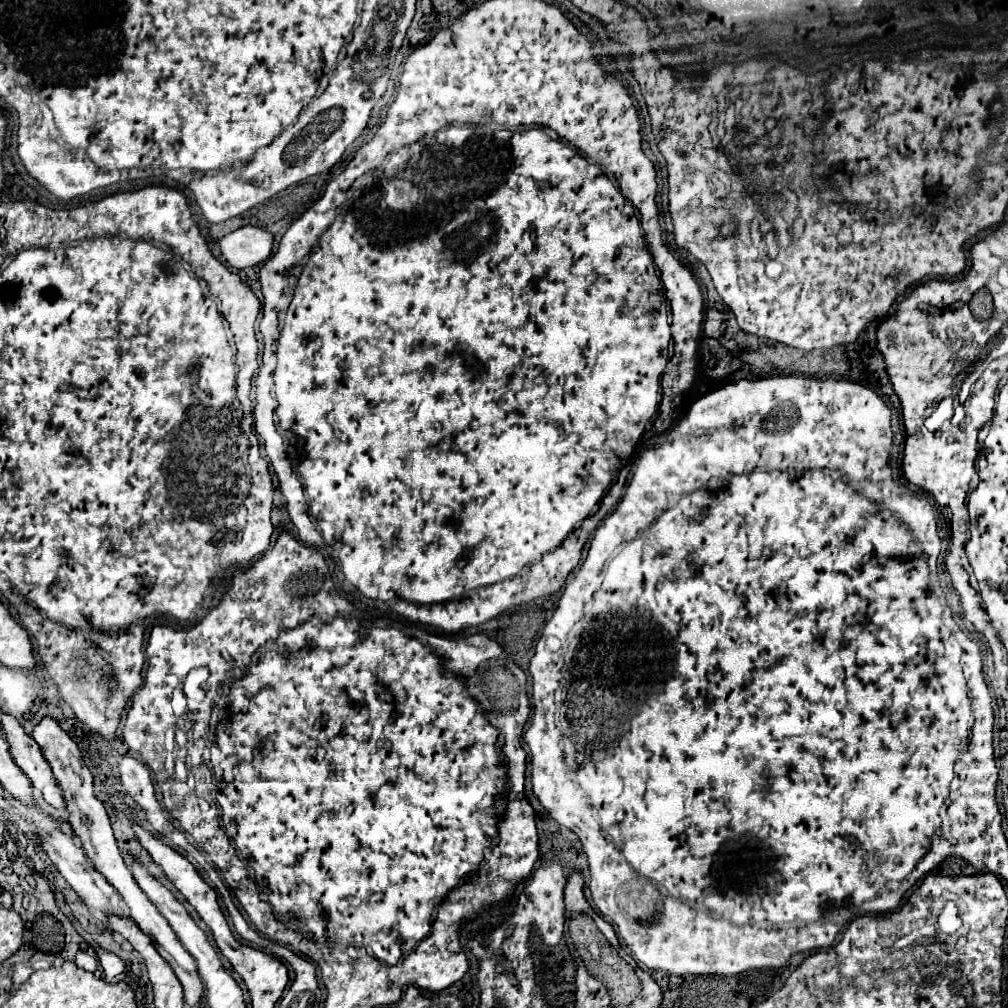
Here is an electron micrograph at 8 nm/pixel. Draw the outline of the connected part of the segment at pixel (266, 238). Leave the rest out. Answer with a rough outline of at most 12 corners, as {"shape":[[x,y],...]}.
{"shape":[[243,226],[221,238],[233,268],[265,262],[273,234]]}

